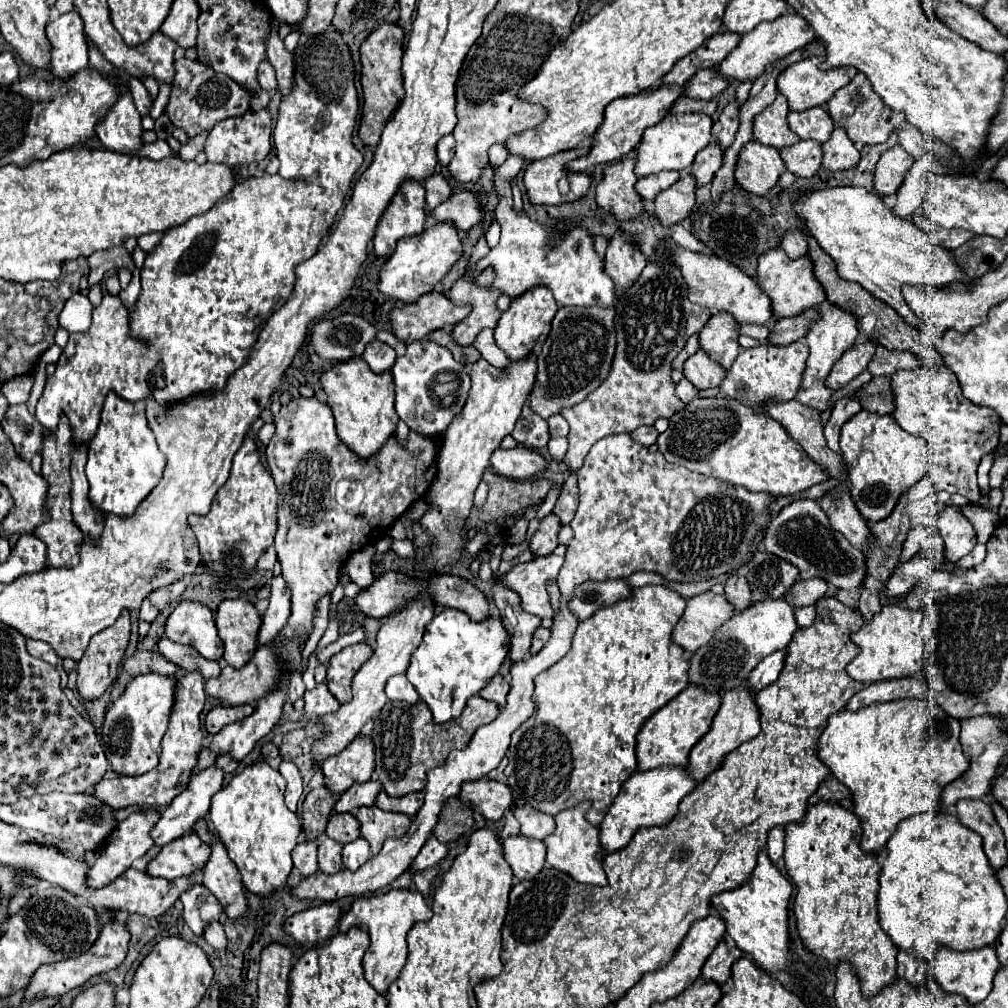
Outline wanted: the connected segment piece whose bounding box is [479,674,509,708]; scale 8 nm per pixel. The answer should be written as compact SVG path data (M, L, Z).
M495 674L495 678L479 692L479 696L485 700L493 700L499 708L503 708L507 692L509 692L509 682L501 674Z

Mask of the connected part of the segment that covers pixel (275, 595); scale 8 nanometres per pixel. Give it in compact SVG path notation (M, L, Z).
M277 576L277 578L273 578L273 584L271 584L269 608L263 616L263 624L259 628L257 642L261 646L269 644L277 636L277 632L283 628L289 614L291 614L291 596L289 596L289 590L285 586L285 580L281 576Z

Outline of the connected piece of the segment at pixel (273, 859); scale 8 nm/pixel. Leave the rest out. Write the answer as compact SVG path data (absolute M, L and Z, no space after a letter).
M255 762L241 774L233 776L229 786L223 786L213 798L209 818L235 862L245 890L269 898L275 890L285 886L293 868L291 852L301 834L299 818L283 802L285 778L267 762Z

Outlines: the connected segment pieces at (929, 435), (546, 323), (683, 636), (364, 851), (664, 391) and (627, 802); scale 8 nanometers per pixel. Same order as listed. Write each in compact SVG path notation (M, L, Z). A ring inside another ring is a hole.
M923 366L915 370L899 370L891 376L891 386L895 394L893 418L905 432L925 438L931 448L929 472L907 490L907 498L921 500L931 492L953 492L977 504L981 498L977 486L977 466L985 454L997 448L997 414L969 402L963 396L955 374L945 366L939 372L931 372Z
M539 286L539 288L533 288L529 292L525 292L523 296L515 298L509 306L507 312L501 314L499 322L497 322L497 328L495 328L495 344L507 354L509 360L523 360L527 358L529 354L535 352L537 344L541 344L549 330L551 330L551 320L557 312L557 304L555 304L555 298L551 294L551 290Z
M703 592L687 600L687 608L677 622L671 640L687 652L707 644L715 630L735 614L735 608L721 594Z
M359 838L359 840L343 846L341 862L343 862L343 868L345 868L345 870L355 872L359 866L363 866L363 864L367 862L369 856L371 856L371 854L369 854L369 844L367 844L363 838Z
M653 256L639 280L619 298L615 314L617 352L607 380L603 380L603 384L581 404L561 410L561 416L571 426L567 436L569 448L563 456L563 462L569 468L579 470L583 458L599 438L633 432L641 424L653 426L657 418L671 418L671 414L685 406L675 396L671 362L683 350L687 338L701 332L709 318L711 312L707 308L689 302L687 284L683 282L679 268Z
M655 768L647 772L635 772L617 794L615 802L609 806L609 812L605 814L601 826L599 826L599 838L605 854L611 854L615 850L621 850L627 846L631 836L639 828L647 826L665 826L671 822L671 818L677 814L677 806L683 800L685 794L689 794L695 788L695 780L687 776L687 768Z

